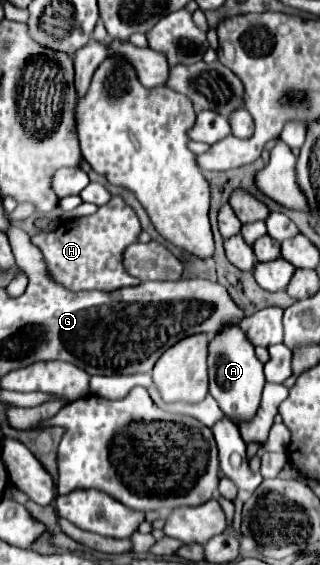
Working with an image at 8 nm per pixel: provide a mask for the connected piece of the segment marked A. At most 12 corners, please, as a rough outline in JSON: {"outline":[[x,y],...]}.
{"outline":[[240,322],[210,338],[210,394],[256,414],[266,380]]}

